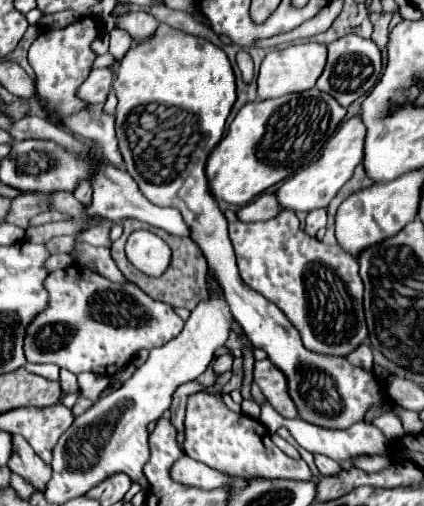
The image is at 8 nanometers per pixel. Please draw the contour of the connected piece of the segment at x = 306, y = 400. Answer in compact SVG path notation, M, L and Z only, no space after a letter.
M160 24L150 40L134 44L118 62L114 92L118 98L114 114L116 136L126 170L152 204L180 210L190 238L202 248L210 272L222 286L234 320L242 326L248 340L256 348L266 350L268 358L286 374L298 416L324 428L348 428L364 420L366 410L374 402L384 400L384 390L374 380L374 374L352 366L346 358L308 352L286 316L240 278L228 238L228 222L216 200L210 198L204 174L206 158L220 142L226 118L236 102L236 80L224 50L206 38Z

